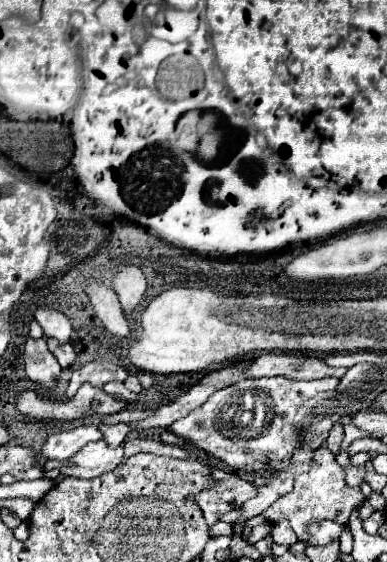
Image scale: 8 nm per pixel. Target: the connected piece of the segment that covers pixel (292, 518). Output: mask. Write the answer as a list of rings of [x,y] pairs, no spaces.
[[[321,446],[315,456],[313,456],[313,468],[301,476],[295,478],[295,490],[281,496],[273,506],[269,506],[263,516],[267,522],[281,522],[287,520],[297,536],[303,536],[307,532],[307,526],[313,522],[323,522],[323,520],[333,520],[339,524],[347,524],[351,512],[355,506],[365,502],[365,496],[361,488],[349,488],[345,484],[345,470],[337,464],[335,456]]]

